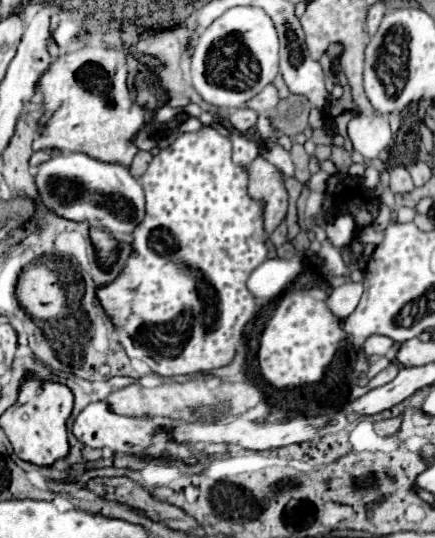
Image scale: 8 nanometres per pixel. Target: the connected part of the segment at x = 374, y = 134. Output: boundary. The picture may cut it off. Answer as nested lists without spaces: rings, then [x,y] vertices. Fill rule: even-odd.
[[[357,114],[347,126],[353,150],[357,150],[363,158],[377,158],[383,150],[391,146],[393,134],[389,128],[389,120],[385,116],[367,116]]]

